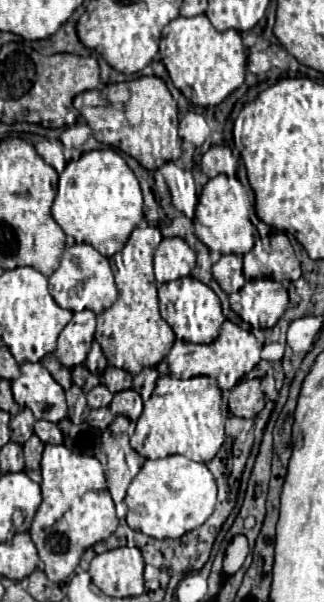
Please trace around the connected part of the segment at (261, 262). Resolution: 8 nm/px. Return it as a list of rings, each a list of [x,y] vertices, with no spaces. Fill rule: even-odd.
[[[272,231],[266,237],[258,237],[252,251],[244,255],[244,277],[266,277],[274,281],[300,279],[300,261],[296,259],[288,237],[278,231]]]

